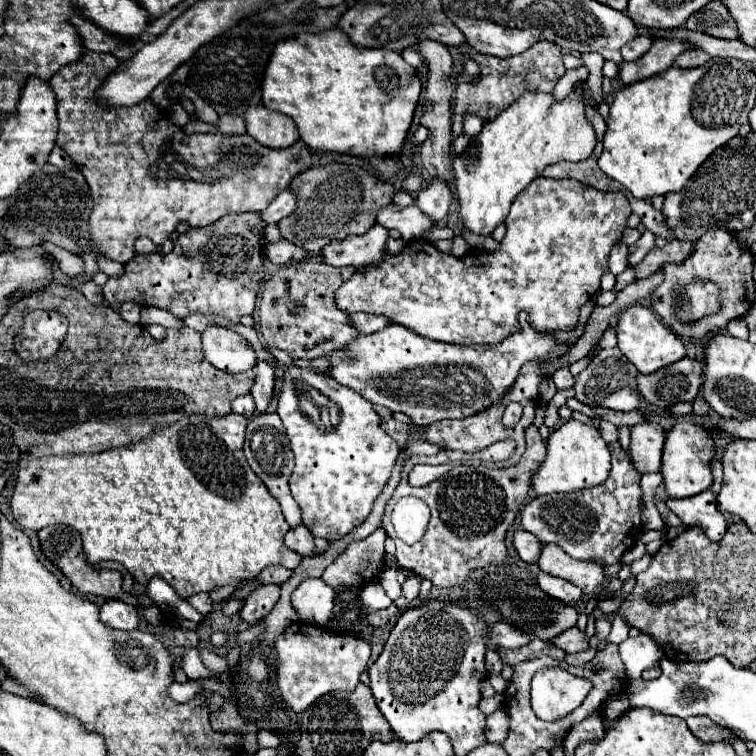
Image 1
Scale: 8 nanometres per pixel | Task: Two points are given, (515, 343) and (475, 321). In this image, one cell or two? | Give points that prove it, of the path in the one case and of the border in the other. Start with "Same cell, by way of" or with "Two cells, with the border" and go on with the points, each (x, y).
Two cells, with the border (423, 336), (452, 344), (492, 345), (508, 337), (509, 333), (517, 332), (517, 329), (520, 329), (521, 320)

